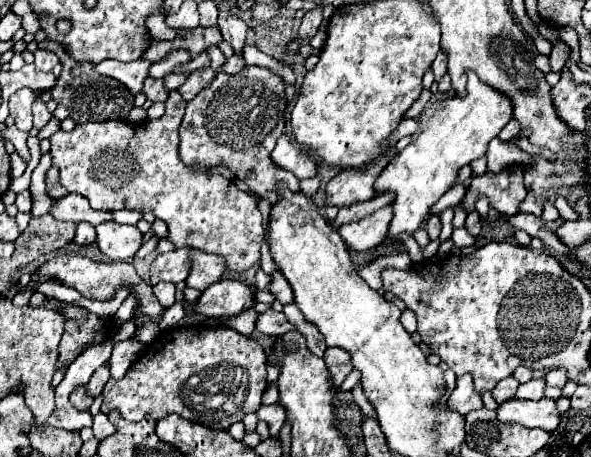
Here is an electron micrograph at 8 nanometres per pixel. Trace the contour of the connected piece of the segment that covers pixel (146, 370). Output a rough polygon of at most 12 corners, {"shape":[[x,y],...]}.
{"shape":[[172,327],[108,379],[100,411],[228,429],[258,411],[266,355]]}

